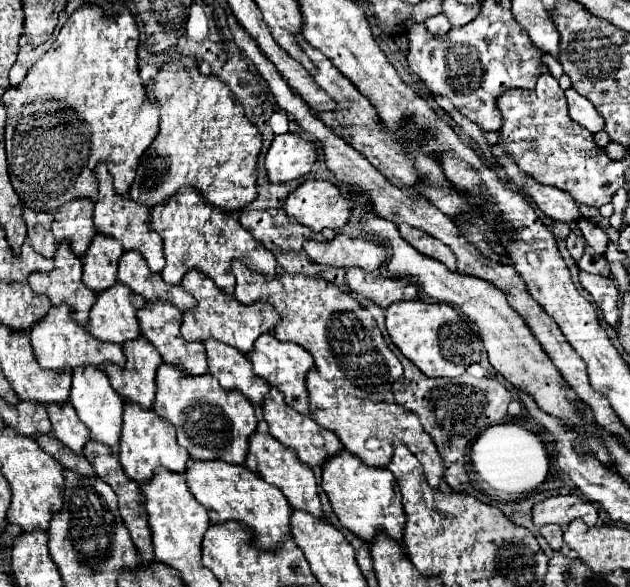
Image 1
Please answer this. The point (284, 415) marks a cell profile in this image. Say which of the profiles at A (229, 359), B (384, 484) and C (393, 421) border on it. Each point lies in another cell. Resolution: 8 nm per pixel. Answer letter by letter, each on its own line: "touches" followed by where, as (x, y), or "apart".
A: touches (265, 394)
B: touches (332, 456)
C: touches (328, 429)

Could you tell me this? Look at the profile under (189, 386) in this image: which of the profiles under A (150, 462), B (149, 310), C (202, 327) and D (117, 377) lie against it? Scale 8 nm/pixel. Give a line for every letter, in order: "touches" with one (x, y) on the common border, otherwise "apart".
A: touches (174, 429)
B: touches (183, 369)
C: apart
D: touches (155, 384)

